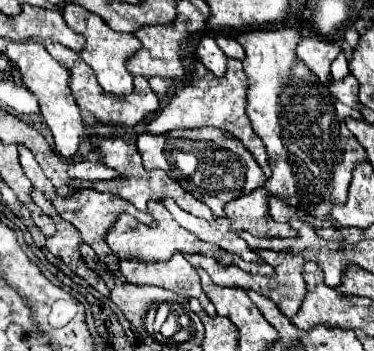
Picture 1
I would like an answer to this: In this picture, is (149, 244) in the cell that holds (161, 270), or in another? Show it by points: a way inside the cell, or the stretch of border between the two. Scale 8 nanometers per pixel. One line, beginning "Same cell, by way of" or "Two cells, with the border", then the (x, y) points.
Two cells, with the border (119, 260), (138, 258), (139, 260), (145, 262), (168, 261), (168, 259), (171, 259), (174, 256), (174, 253), (180, 252), (184, 254)

